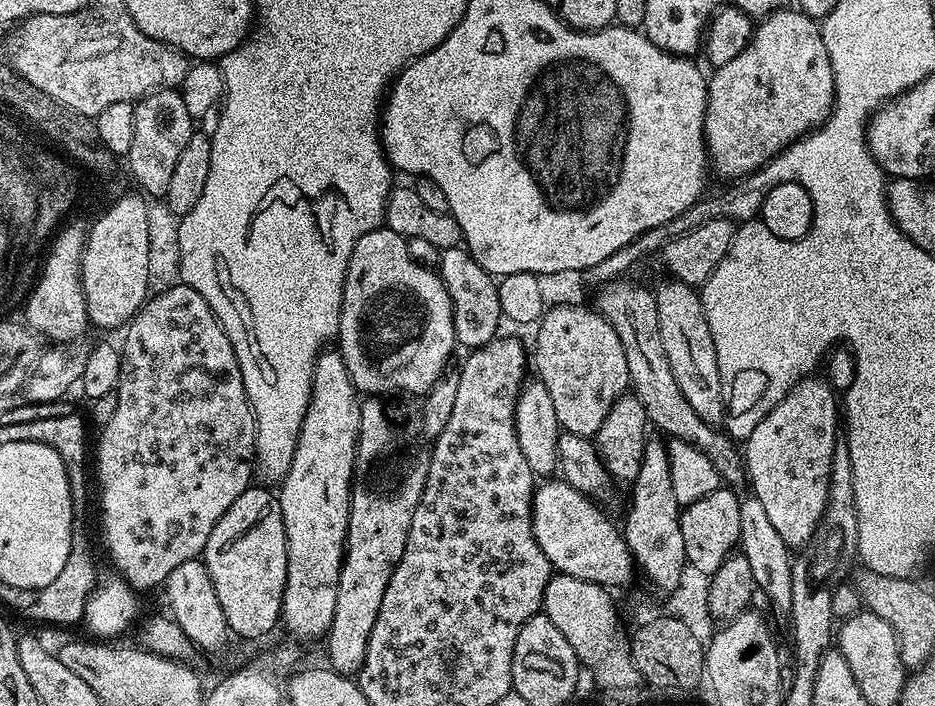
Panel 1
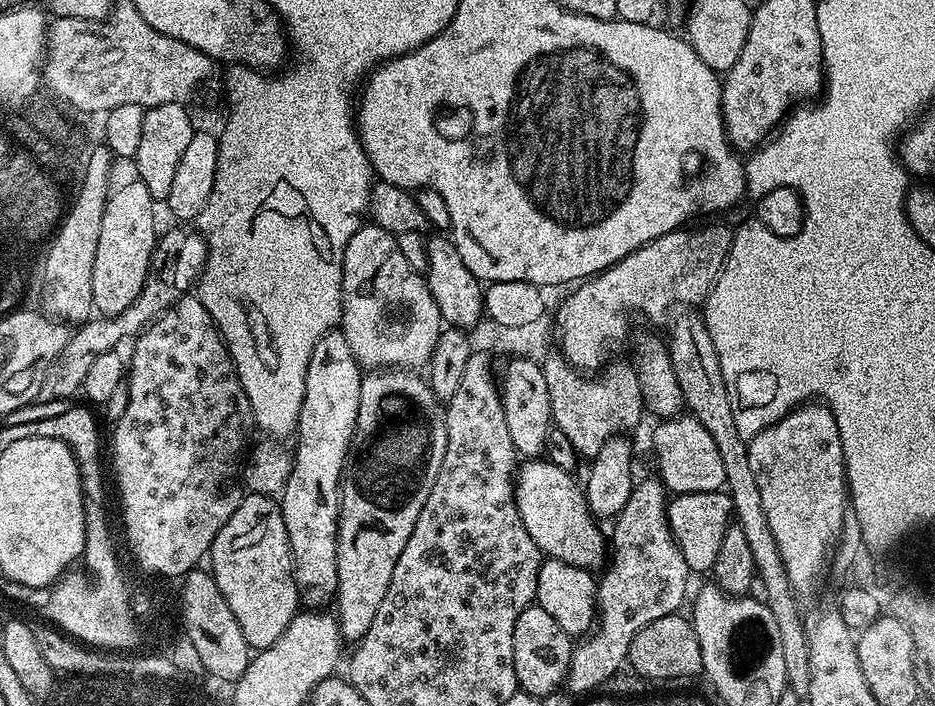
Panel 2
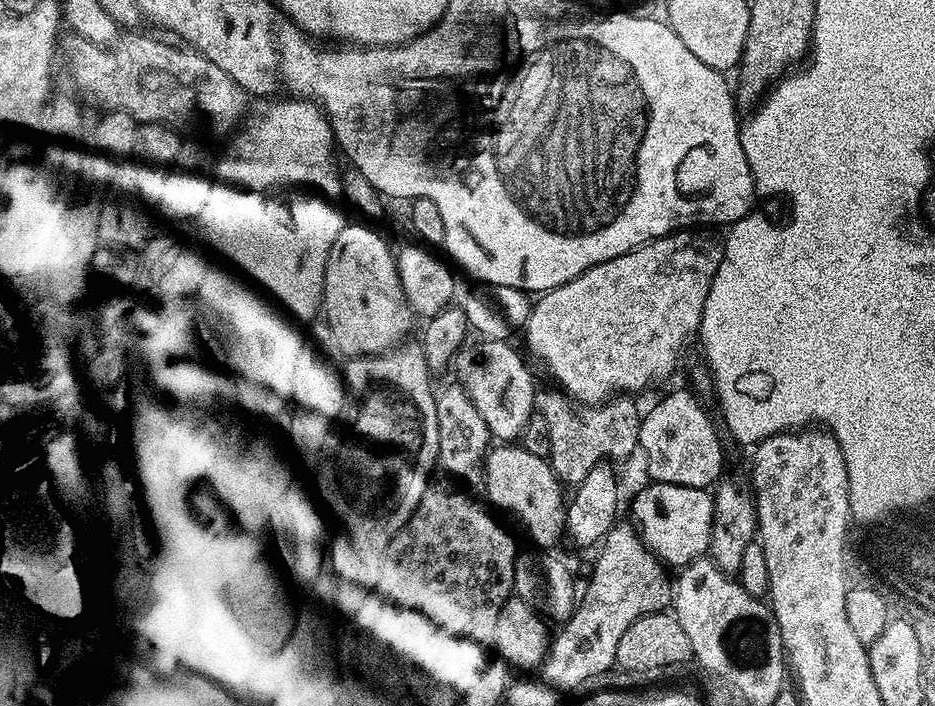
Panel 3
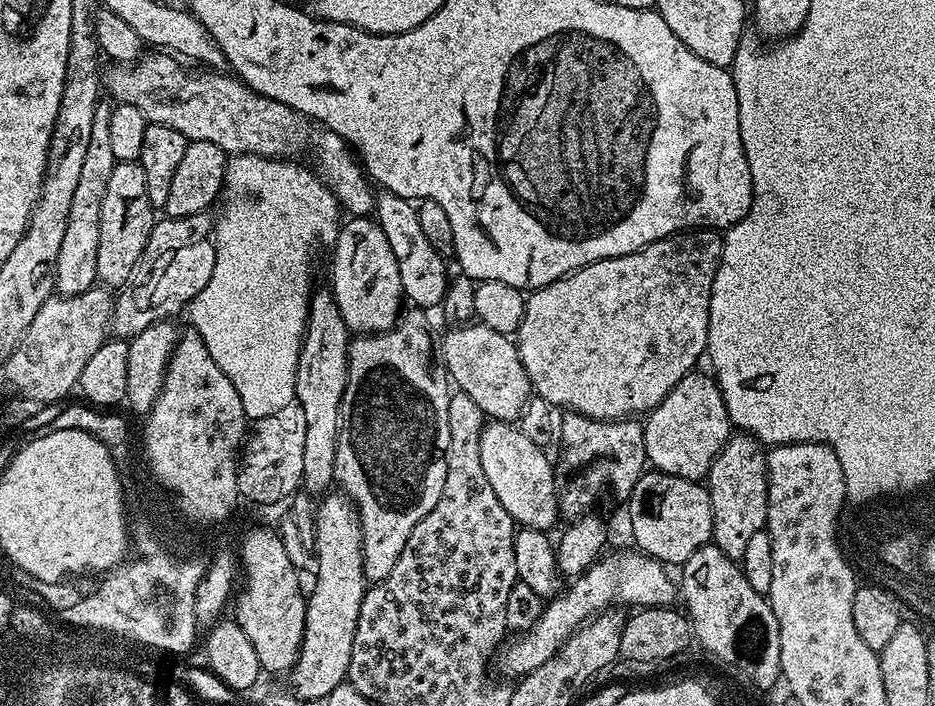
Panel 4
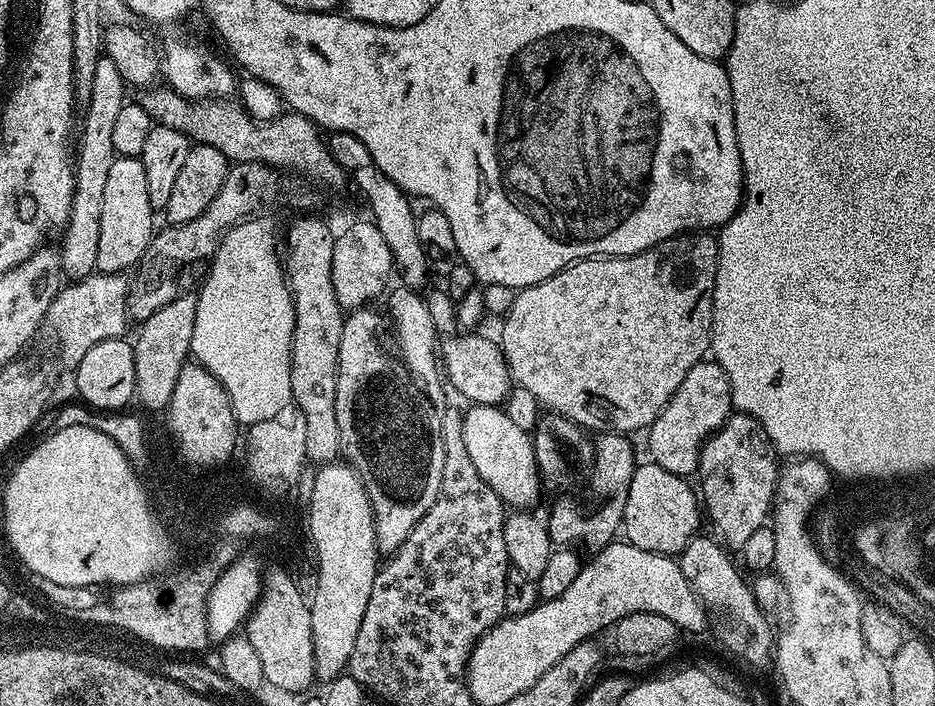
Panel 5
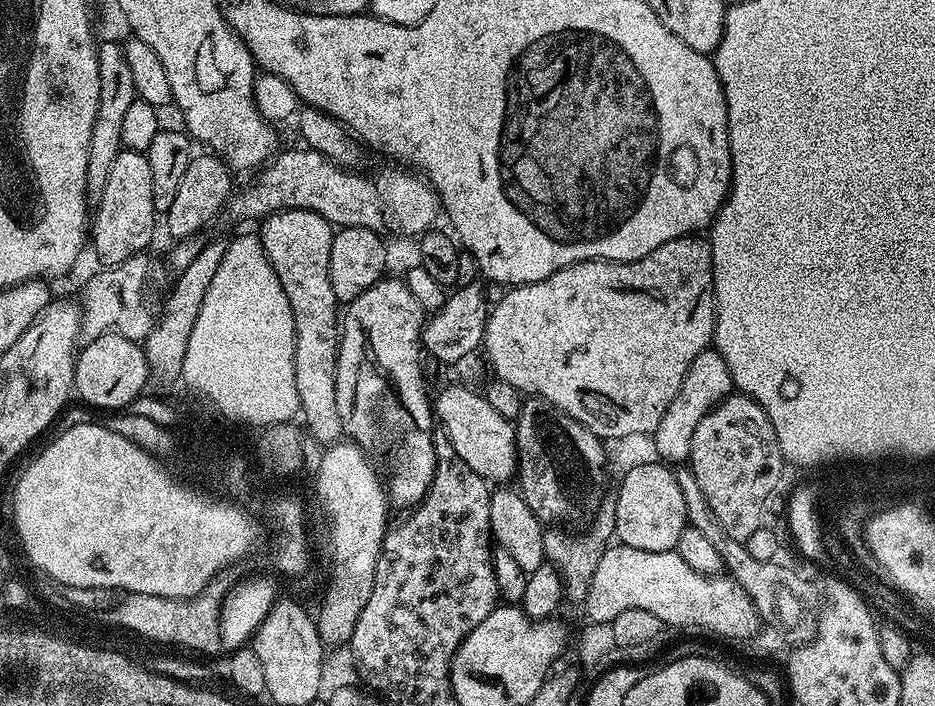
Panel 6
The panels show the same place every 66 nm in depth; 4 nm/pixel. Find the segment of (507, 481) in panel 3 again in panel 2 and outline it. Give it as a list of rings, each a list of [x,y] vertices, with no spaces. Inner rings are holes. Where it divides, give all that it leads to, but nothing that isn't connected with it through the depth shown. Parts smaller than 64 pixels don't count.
[[[547,458],[525,459],[514,479],[518,514],[545,557],[578,568],[600,570],[606,564],[606,536],[596,525],[597,517],[588,510],[585,489],[576,485],[574,477],[572,472],[554,466]]]

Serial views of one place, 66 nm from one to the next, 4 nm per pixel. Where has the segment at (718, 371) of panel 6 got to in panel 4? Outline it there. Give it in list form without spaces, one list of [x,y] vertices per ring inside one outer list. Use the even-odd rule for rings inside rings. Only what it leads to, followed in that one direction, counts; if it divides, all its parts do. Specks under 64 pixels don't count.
[[[700,371],[686,373],[660,405],[647,413],[643,425],[647,463],[655,471],[703,481],[734,429],[715,375]]]

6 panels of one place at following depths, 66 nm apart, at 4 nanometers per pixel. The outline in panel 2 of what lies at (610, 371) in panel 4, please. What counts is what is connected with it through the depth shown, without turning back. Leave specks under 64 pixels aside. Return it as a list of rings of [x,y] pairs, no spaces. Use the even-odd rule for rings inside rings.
[[[685,226],[677,228],[675,232],[670,234],[662,234],[658,239],[652,240],[649,244],[644,244],[640,248],[634,249],[626,258],[622,258],[616,264],[610,265],[606,271],[600,272],[583,282],[577,283],[575,287],[569,291],[568,296],[555,309],[554,316],[556,316],[556,328],[560,331],[560,348],[565,360],[577,370],[592,370],[588,368],[599,369],[613,355],[612,347],[623,338],[628,332],[628,312],[641,312],[648,320],[660,320],[668,311],[671,310],[675,304],[684,304],[680,306],[700,306],[708,299],[710,290],[714,286],[714,282],[718,278],[718,274],[724,268],[724,263],[728,261],[728,251],[732,248],[732,234],[733,229],[729,228],[692,228],[693,226]]]

